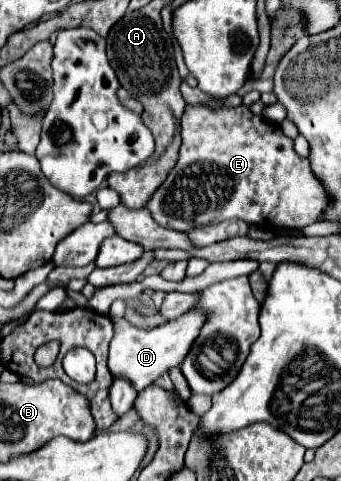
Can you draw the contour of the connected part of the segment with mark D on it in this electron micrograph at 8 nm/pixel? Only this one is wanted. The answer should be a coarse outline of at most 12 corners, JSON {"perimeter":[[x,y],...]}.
{"perimeter":[[205,314],[135,328],[111,316],[109,372],[137,392],[183,362]]}

